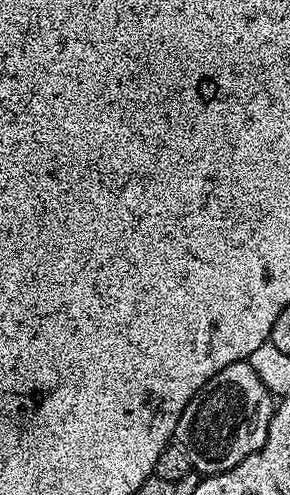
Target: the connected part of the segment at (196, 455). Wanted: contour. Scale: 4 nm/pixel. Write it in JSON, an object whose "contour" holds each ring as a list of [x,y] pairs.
{"contour":[[[247,362],[226,366],[204,383],[195,403],[188,404],[178,422],[179,443],[190,454],[193,469],[200,474],[225,472],[264,445],[272,425],[274,397]]]}

